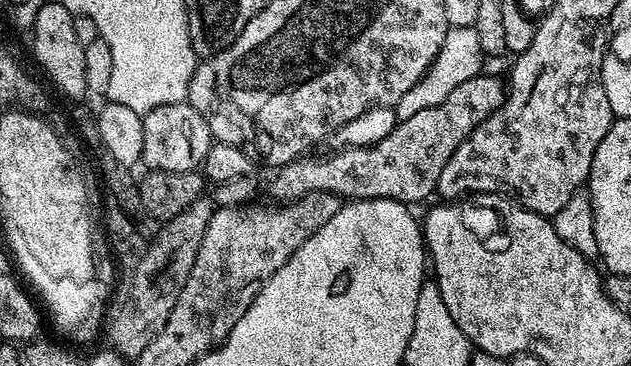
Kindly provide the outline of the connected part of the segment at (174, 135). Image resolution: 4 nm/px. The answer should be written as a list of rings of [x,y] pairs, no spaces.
[[[188,102],[156,106],[142,116],[144,144],[141,163],[155,172],[193,172],[206,163],[212,143],[208,122]]]

